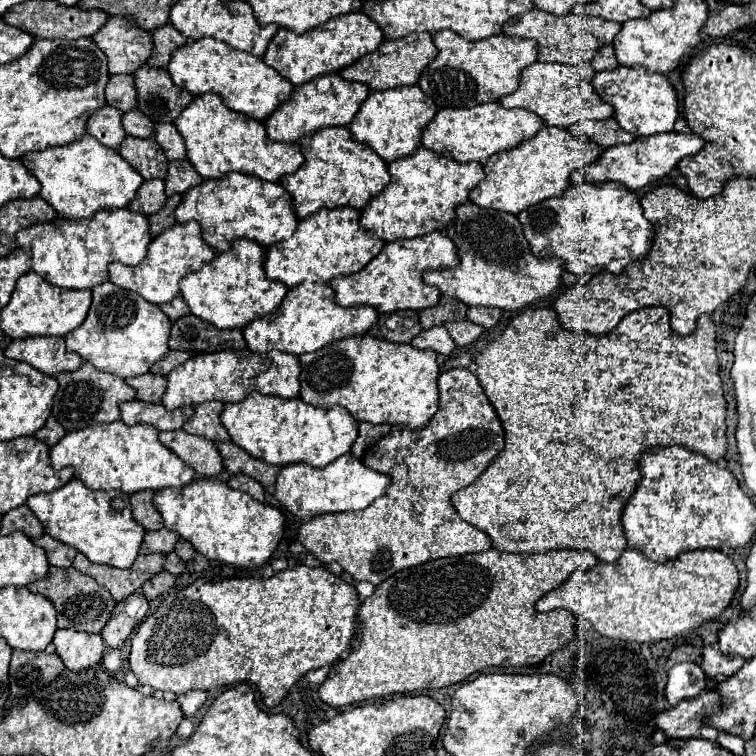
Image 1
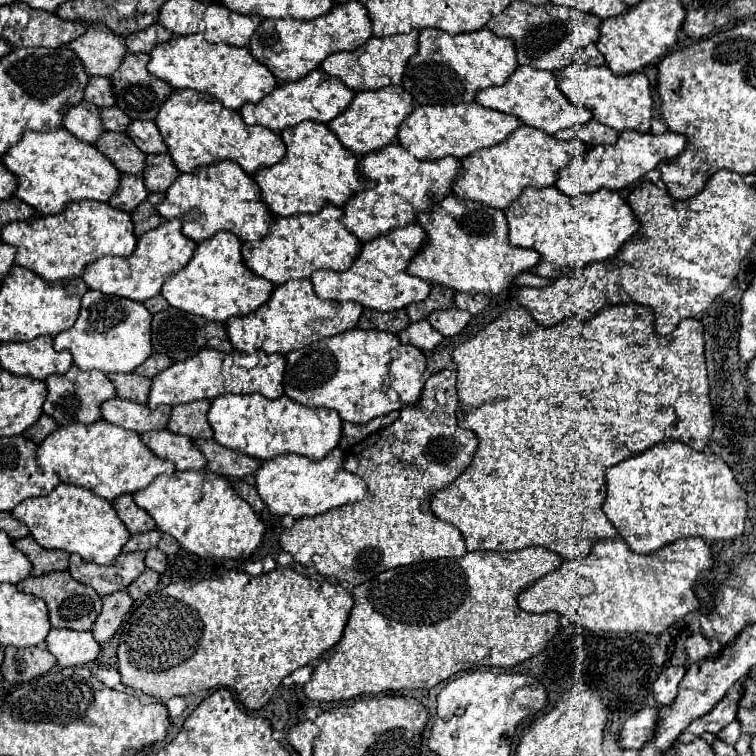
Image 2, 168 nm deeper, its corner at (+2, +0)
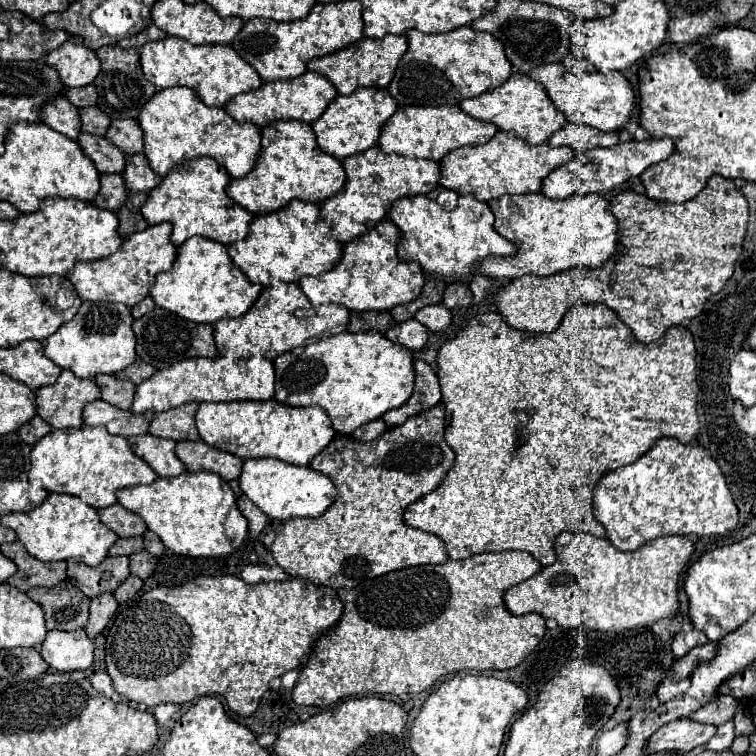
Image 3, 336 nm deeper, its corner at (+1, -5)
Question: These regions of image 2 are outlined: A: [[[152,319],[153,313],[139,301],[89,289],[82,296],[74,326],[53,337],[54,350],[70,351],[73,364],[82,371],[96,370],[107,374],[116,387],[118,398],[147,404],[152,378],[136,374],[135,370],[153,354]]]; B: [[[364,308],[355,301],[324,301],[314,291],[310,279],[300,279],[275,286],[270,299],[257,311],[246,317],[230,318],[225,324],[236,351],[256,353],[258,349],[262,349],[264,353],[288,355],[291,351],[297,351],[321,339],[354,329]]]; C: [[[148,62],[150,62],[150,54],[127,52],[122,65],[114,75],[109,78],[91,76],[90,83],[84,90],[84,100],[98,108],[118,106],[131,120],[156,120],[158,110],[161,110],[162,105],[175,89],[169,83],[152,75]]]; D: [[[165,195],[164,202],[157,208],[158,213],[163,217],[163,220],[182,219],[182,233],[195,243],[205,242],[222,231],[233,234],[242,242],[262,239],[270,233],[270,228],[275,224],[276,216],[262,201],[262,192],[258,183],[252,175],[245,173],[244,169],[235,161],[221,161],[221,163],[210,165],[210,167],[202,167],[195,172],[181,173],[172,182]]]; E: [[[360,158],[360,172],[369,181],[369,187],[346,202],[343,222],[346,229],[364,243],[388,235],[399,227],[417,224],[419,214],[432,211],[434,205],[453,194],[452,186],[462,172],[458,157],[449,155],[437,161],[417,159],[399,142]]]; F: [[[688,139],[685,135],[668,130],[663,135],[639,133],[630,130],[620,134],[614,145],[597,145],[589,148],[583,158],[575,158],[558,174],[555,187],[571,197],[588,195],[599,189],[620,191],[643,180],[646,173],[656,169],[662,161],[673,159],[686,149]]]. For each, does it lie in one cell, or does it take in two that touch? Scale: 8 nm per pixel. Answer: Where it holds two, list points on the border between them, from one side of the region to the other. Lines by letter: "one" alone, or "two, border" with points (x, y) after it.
A: two, border (134, 372), (117, 371), (107, 374)
B: one
C: two, border (108, 78), (111, 80), (114, 104)
D: one
E: one
F: one

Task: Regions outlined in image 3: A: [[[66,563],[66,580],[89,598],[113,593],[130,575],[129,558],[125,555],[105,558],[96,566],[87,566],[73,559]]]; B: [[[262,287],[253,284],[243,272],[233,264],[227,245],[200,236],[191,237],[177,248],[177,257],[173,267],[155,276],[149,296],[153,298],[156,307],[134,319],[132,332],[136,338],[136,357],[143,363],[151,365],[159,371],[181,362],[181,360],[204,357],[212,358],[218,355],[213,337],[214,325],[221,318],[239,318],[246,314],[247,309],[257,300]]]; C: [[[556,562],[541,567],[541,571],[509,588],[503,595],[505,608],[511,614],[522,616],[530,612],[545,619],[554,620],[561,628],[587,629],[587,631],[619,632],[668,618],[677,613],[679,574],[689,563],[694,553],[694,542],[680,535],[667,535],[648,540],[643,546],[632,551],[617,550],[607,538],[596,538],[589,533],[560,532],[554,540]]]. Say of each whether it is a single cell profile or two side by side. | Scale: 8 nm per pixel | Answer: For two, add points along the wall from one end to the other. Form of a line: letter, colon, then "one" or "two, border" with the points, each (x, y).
A: one
B: two, border (156, 307), (162, 307), (174, 312), (186, 320), (211, 323), (213, 325)
C: one

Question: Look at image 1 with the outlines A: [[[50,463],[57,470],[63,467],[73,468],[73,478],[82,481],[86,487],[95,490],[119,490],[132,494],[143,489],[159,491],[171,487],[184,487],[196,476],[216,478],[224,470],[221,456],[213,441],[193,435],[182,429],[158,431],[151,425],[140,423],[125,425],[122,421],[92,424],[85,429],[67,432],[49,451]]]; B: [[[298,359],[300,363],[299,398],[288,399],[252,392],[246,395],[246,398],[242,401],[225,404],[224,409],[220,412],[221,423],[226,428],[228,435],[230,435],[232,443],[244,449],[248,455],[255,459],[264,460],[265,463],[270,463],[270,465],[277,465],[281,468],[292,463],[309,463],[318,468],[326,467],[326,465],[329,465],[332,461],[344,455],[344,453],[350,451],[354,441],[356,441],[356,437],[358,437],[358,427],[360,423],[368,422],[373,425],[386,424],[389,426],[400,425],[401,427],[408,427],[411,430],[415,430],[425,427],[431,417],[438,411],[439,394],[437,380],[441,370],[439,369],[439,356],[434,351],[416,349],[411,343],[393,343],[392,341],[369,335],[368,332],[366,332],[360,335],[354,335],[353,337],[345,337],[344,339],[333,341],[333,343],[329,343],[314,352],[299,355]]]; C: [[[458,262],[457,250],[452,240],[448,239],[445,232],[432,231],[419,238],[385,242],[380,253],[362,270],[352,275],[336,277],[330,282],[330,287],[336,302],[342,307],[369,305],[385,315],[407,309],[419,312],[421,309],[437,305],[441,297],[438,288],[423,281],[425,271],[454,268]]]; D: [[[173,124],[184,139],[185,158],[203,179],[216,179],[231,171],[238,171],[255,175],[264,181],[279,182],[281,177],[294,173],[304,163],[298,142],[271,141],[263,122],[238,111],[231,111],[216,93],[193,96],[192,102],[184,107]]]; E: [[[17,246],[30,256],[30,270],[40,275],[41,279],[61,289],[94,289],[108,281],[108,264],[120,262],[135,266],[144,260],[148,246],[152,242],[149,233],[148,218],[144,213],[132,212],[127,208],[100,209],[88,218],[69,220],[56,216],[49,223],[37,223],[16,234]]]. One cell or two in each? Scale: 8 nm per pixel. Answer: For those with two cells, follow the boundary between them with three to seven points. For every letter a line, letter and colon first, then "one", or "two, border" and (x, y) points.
A: two, border (159, 432), (157, 438), (196, 475)
B: two, border (298, 398), (321, 408), (329, 408), (335, 405), (341, 406), (358, 424)
C: one
D: one
E: one

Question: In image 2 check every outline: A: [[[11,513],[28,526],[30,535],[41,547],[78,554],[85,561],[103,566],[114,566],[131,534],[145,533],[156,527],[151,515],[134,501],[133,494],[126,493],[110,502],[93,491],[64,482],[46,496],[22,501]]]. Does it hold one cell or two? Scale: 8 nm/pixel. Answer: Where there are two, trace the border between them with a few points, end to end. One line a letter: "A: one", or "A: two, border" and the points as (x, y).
A: two, border (113, 502), (112, 504), (117, 516), (130, 534)

